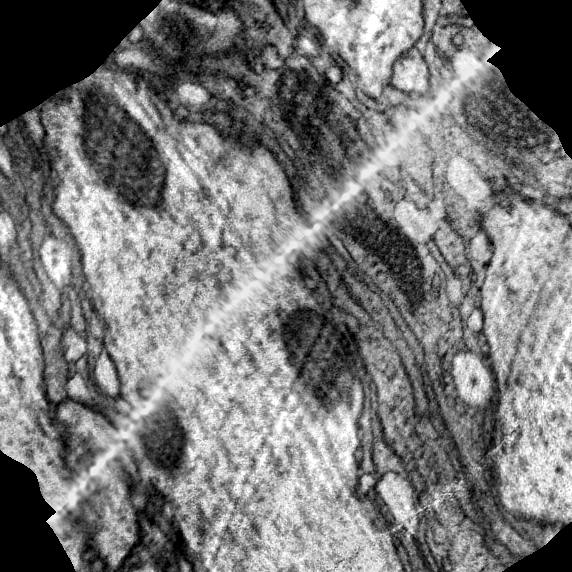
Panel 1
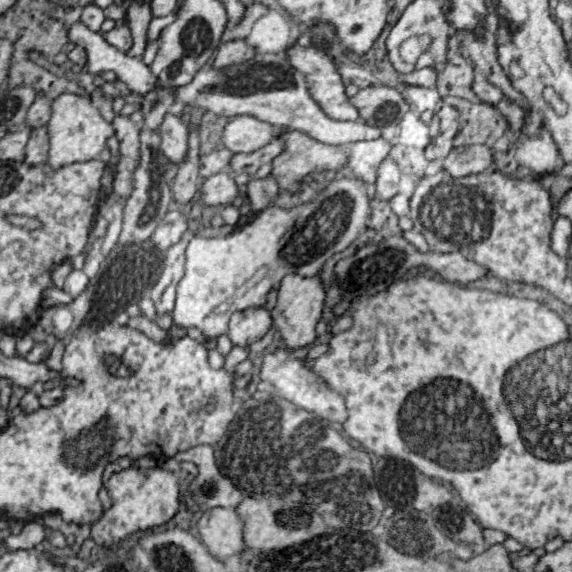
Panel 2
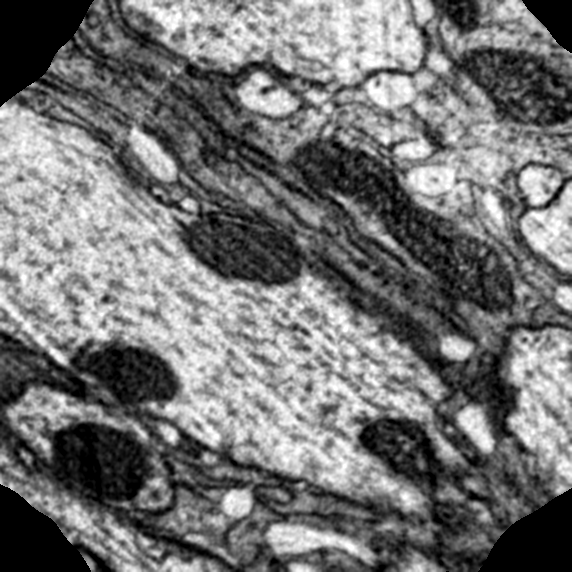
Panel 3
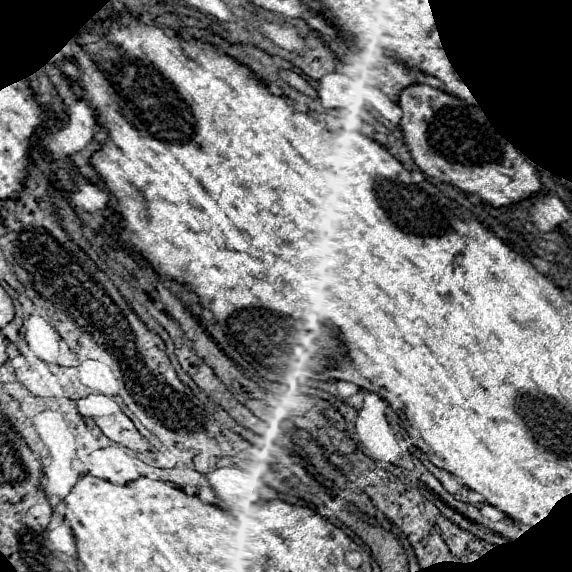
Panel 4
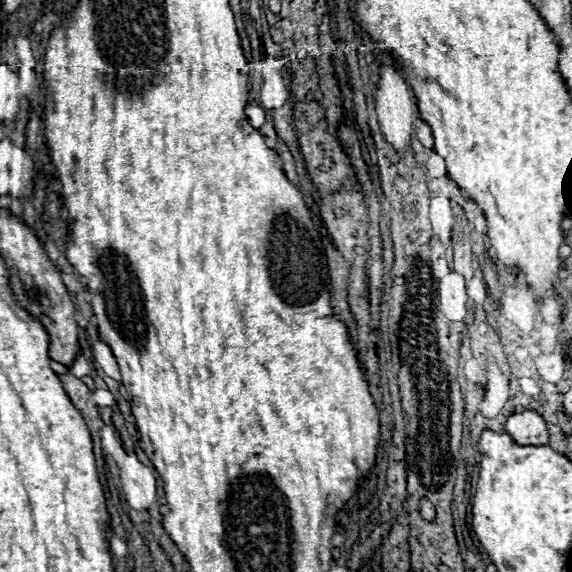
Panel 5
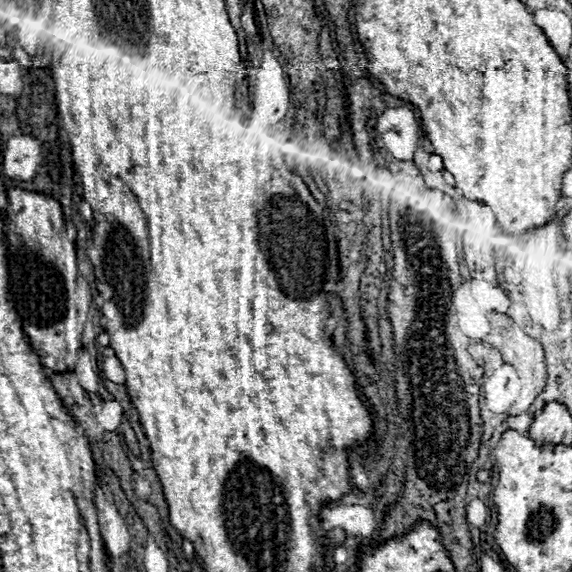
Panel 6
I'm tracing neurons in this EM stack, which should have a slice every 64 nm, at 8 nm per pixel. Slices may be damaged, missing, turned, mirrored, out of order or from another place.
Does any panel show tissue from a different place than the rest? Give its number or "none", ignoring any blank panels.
2

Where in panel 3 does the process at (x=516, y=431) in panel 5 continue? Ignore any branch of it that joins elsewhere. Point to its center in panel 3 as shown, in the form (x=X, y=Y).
(x=539, y=185)

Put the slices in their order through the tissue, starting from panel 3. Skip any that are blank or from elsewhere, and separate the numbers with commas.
3, 4, 6, 1, 5

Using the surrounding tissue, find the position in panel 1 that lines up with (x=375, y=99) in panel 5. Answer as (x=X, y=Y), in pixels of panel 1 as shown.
(x=464, y=410)

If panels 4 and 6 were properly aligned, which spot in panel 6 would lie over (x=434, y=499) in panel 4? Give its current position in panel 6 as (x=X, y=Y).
(x=260, y=3)

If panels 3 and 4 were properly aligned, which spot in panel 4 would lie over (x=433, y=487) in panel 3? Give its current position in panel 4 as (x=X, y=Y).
(x=133, y=67)

